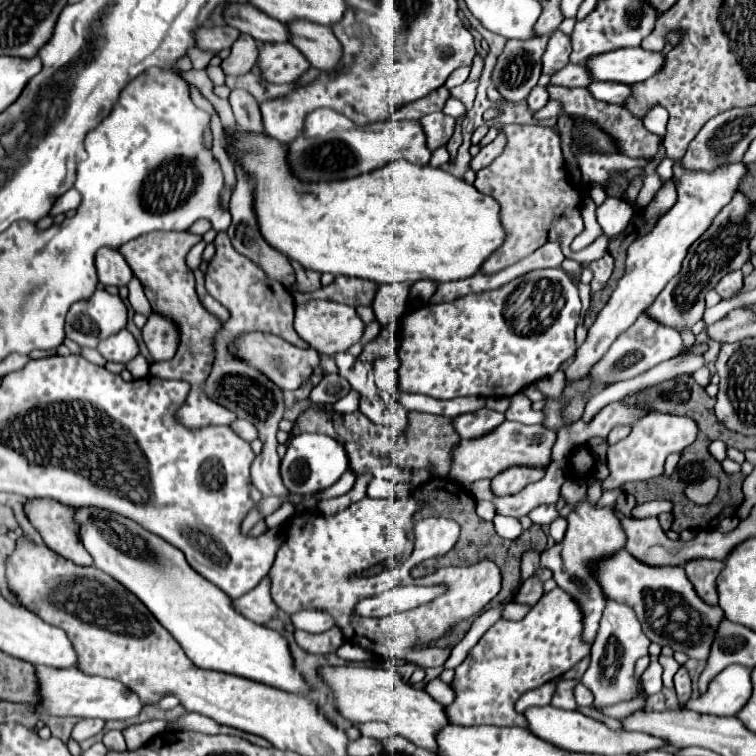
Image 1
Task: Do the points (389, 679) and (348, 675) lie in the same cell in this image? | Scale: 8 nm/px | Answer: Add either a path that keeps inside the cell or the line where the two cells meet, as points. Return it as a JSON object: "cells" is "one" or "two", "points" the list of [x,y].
{"cells":"one","points":[[369,679]]}

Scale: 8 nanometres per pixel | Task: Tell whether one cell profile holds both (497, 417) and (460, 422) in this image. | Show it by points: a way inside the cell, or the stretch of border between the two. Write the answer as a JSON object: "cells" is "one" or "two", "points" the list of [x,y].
{"cells":"one","points":[[483,427],[460,427]]}

